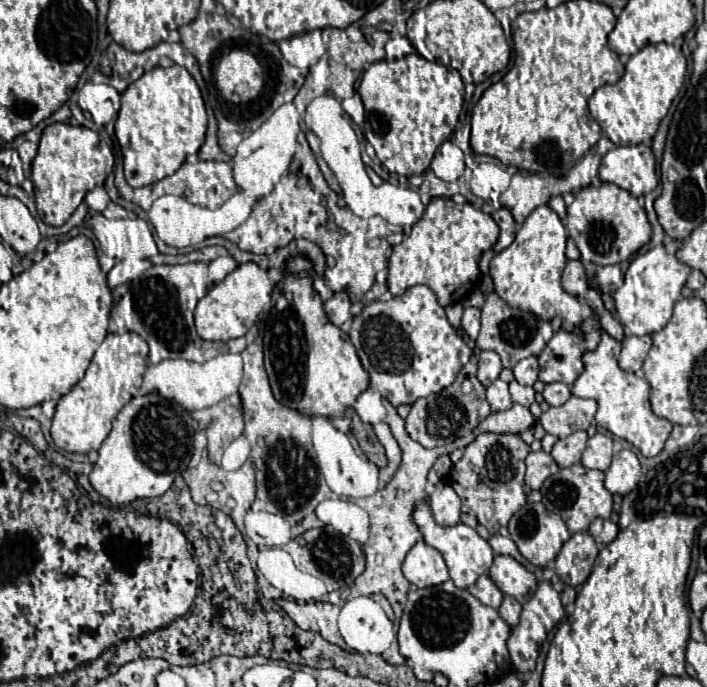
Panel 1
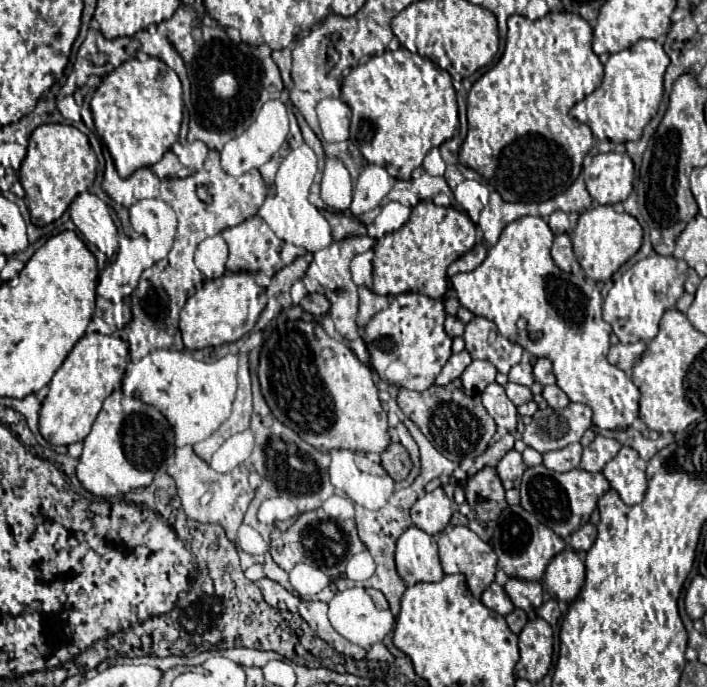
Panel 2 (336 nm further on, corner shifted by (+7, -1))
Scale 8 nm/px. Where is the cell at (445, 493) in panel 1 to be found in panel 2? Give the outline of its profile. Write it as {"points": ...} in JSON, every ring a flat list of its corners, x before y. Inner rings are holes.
{"points":[[441,487,431,493,419,497,411,507,413,523,429,535,441,533,451,519,451,499,445,495]]}

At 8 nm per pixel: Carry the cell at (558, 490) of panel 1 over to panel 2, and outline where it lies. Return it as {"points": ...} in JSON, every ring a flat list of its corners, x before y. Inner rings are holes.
{"points":[[545,465,527,467,521,479,521,507,527,509,539,523,553,529,561,539,569,539,571,533,581,529,593,509,597,507,597,499,609,489,609,481,601,473,589,473,583,469,573,469,567,473,557,473,547,469]]}

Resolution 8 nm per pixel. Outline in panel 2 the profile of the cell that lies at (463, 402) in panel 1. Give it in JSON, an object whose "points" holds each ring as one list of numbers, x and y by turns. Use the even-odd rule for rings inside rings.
{"points":[[461,379,451,381,437,389,429,387,425,391,399,389,397,405,401,411,423,431,423,435,435,445,435,449,449,461,463,461,465,457,475,457,483,453,495,435,495,419,485,411,483,403,465,393]]}

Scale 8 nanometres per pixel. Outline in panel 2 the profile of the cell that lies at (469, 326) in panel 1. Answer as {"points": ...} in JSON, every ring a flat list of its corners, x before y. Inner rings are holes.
{"points":[[447,315,447,319,445,319,445,333,449,337,461,337,463,335,463,329,465,329,465,325,457,317]]}

